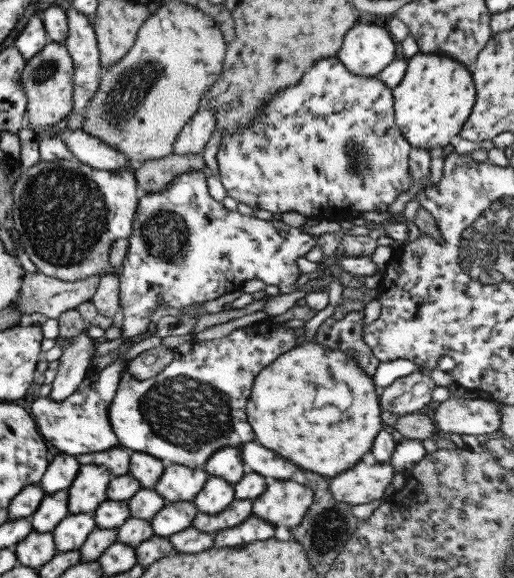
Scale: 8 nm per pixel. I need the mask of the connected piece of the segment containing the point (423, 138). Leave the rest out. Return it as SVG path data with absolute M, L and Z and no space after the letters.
M417 53L407 59L402 80L392 89L394 122L401 136L420 149L449 149L471 112L476 90L465 66L452 58Z

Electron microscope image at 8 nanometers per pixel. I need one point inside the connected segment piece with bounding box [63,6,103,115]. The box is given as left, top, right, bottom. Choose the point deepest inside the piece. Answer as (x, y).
(80, 41)

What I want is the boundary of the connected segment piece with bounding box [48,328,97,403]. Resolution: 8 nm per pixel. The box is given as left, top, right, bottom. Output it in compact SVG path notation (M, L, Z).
M83 328L77 336L73 336L69 346L63 349L58 358L57 372L48 394L53 402L65 400L77 390L83 378L86 378L86 370L97 347L94 339L88 337L86 332L87 329Z

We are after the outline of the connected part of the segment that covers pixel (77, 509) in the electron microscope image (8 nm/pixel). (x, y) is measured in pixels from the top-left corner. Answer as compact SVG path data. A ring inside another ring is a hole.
M83 465L66 489L70 514L91 514L105 497L111 476L103 466Z

